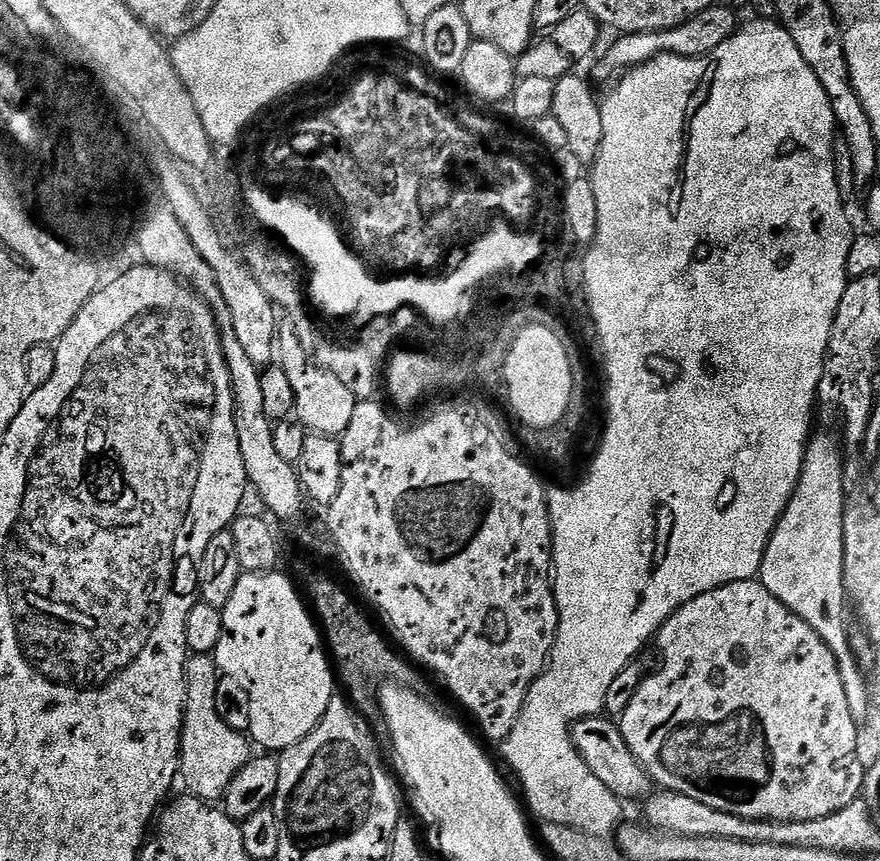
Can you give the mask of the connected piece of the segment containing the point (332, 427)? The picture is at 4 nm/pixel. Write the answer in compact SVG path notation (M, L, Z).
M291 326L281 327L278 332L278 364L284 368L290 384L293 386L296 399L294 416L303 424L309 433L318 436L341 437L350 426L350 418L354 418L354 410L358 397L350 394L350 389L330 374L330 370L318 367L302 350L302 342L298 342L296 329Z

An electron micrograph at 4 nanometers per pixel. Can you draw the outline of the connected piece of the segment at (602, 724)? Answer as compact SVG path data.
M603 715L587 716L573 724L572 744L576 747L576 753L582 754L582 762L590 766L590 774L594 774L594 778L598 778L598 782L602 782L602 786L606 786L606 790L610 790L610 794L614 794L621 802L640 802L652 795L652 779L649 778L644 764L634 758L630 746L626 746L626 738L622 738L619 723Z

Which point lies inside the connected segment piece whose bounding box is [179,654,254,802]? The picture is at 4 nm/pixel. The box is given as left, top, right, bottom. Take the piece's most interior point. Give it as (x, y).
(211, 752)

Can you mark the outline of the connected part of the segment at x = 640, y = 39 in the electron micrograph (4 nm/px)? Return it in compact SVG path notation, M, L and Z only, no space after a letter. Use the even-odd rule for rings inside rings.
M713 3L712 7L702 10L698 15L692 16L684 23L674 26L670 30L661 32L633 32L621 35L620 40L612 44L612 49L608 52L608 64L612 68L627 70L638 64L645 64L648 60L653 60L661 54L671 54L673 56L708 56L726 38L730 38L736 33L738 21L737 13L733 9L724 7L723 3Z

